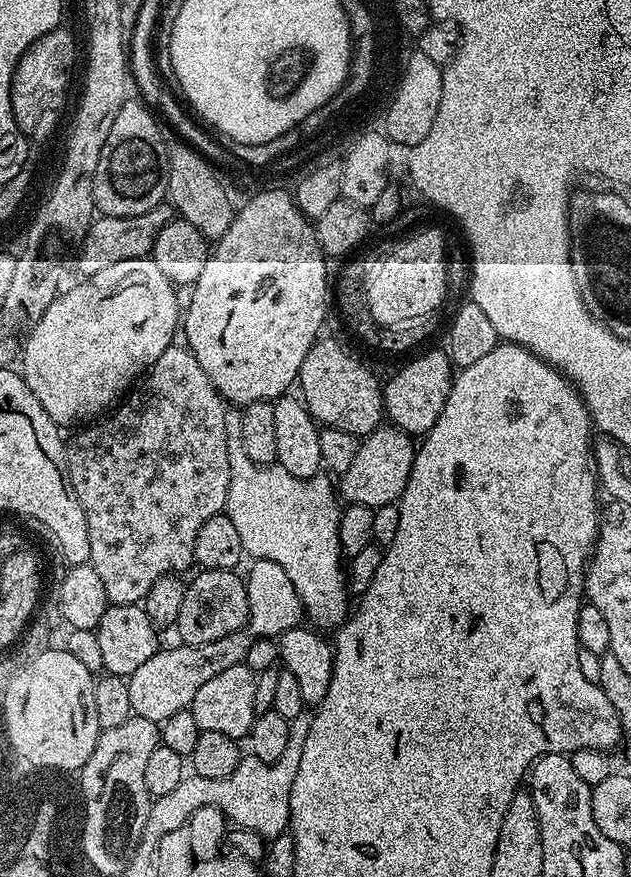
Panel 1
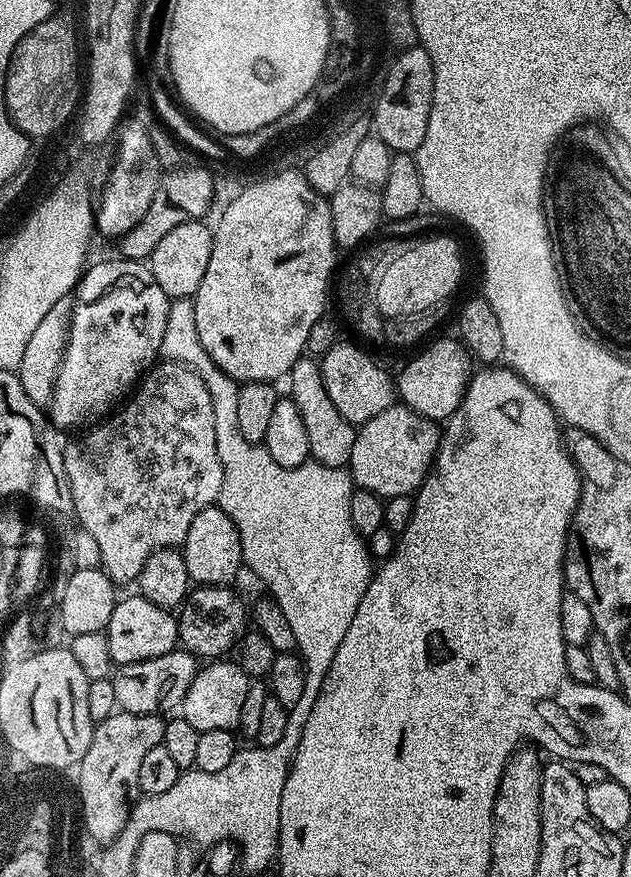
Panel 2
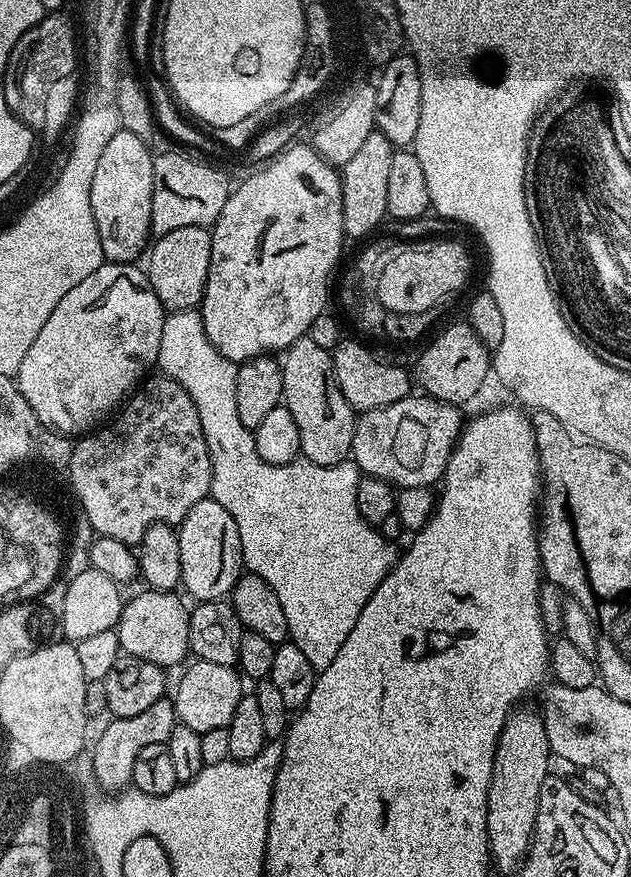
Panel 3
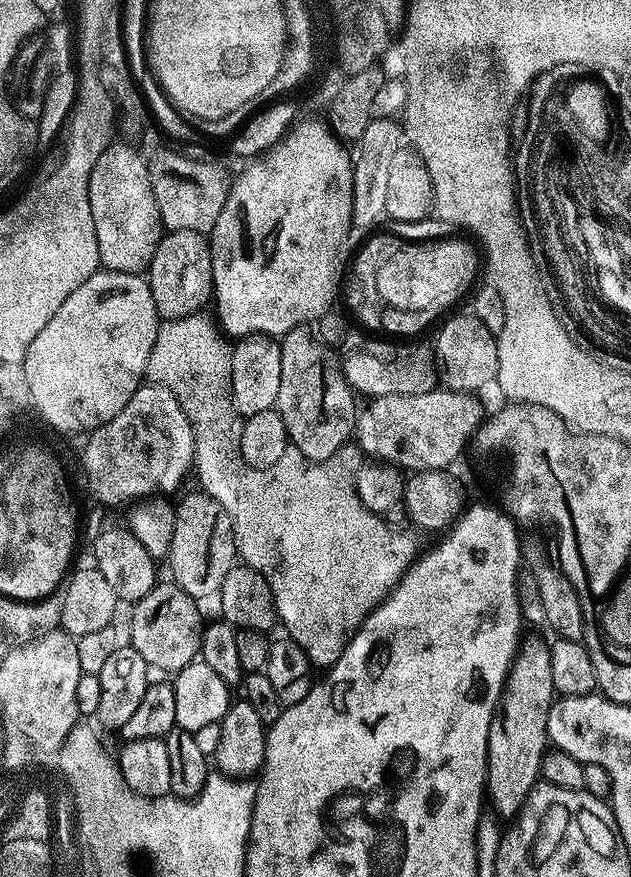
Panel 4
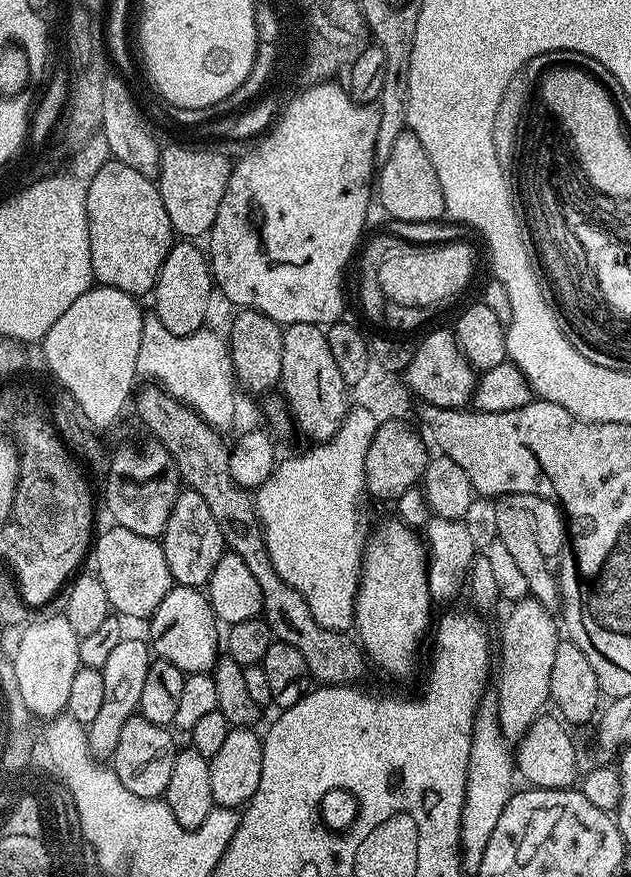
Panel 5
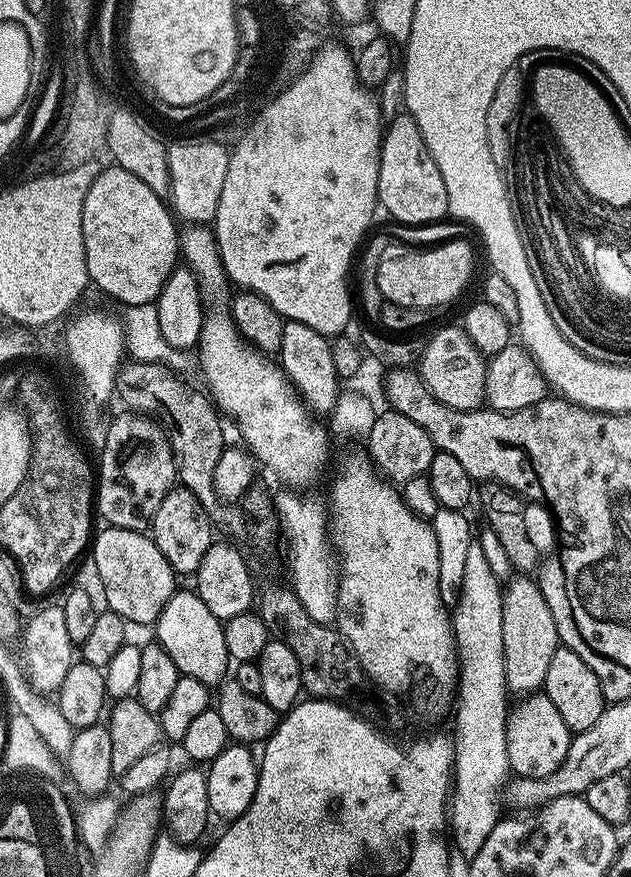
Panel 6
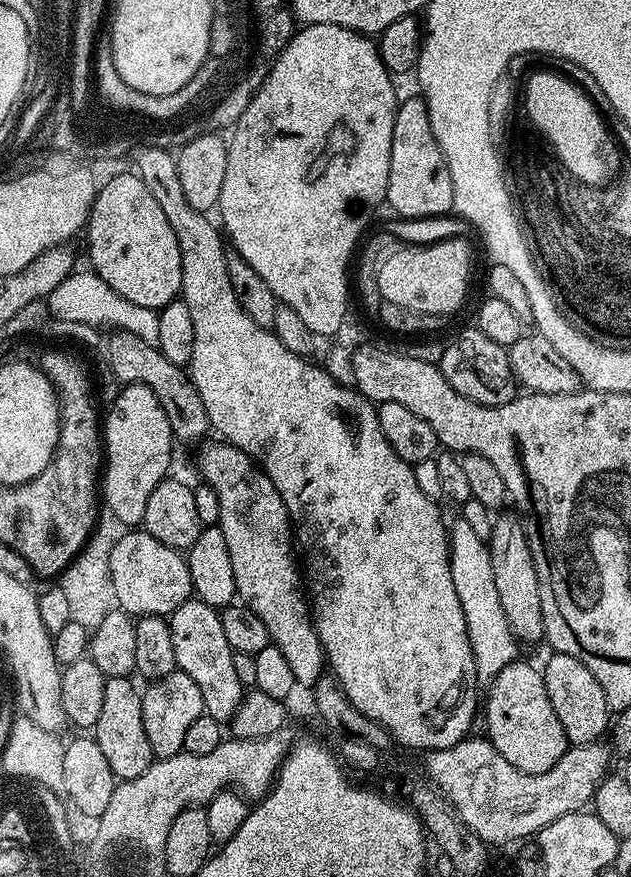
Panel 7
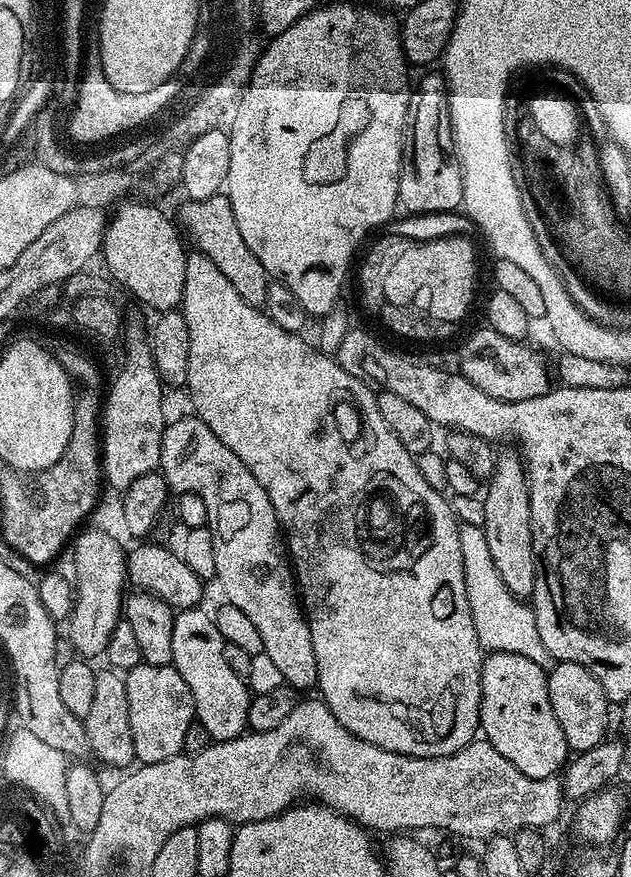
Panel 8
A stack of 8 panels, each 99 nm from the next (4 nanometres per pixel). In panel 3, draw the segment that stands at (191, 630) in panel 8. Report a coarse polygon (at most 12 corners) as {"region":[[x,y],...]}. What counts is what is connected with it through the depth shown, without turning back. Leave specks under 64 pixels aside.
{"region":[[143,590],[123,605],[125,657],[171,669],[189,655],[175,591]]}

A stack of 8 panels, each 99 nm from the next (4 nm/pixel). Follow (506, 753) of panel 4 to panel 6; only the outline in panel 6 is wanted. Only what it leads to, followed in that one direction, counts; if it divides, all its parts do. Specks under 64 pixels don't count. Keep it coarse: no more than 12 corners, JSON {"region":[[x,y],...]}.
{"region":[[531,575],[502,588],[508,687],[543,689],[561,642]]}

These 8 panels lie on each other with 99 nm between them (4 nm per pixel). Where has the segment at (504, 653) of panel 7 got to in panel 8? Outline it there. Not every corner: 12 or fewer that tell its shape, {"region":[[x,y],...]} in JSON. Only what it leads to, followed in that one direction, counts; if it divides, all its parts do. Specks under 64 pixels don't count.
{"region":[[459,523],[474,634],[485,653],[545,670],[536,613],[510,594],[483,528]]}

